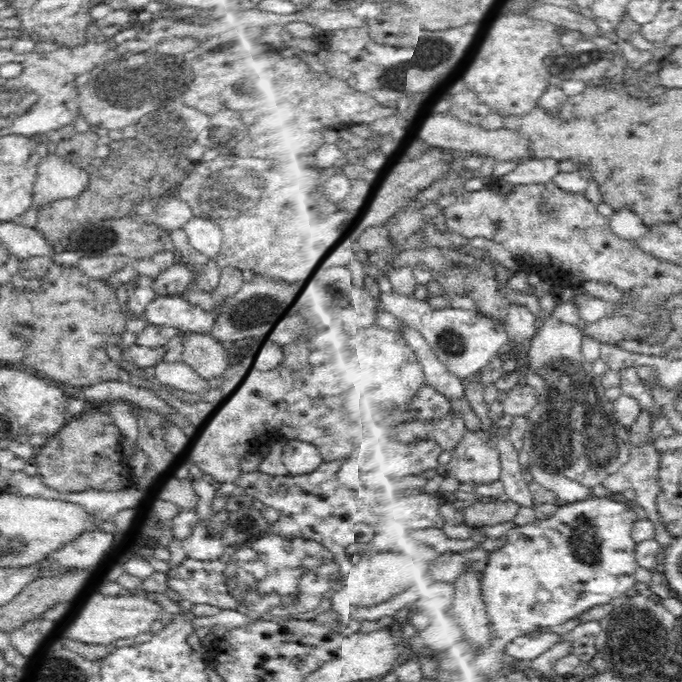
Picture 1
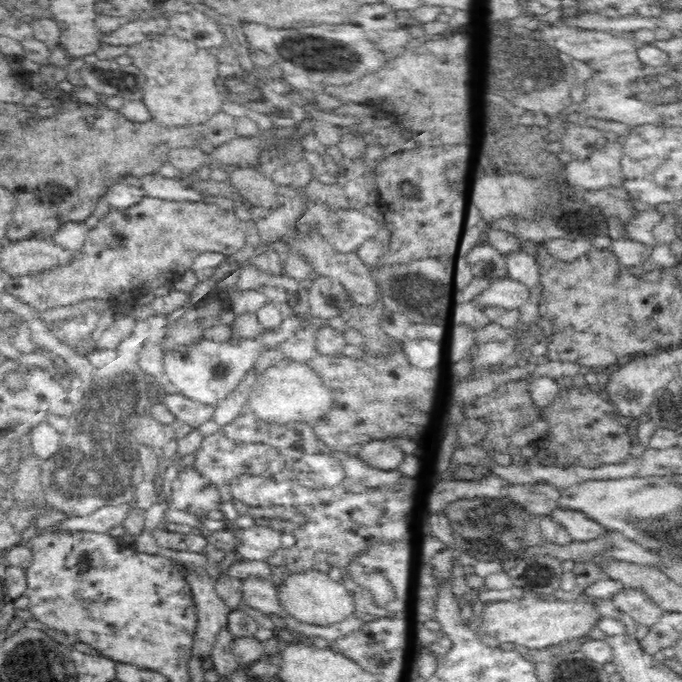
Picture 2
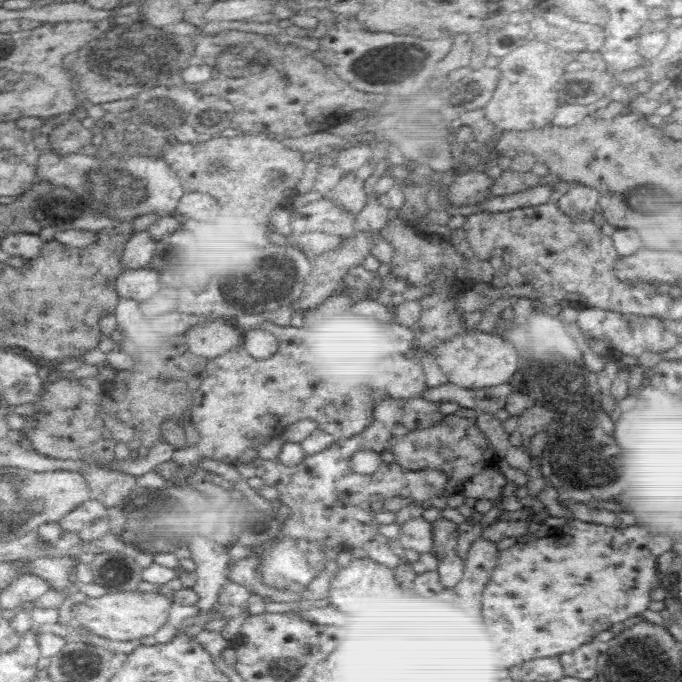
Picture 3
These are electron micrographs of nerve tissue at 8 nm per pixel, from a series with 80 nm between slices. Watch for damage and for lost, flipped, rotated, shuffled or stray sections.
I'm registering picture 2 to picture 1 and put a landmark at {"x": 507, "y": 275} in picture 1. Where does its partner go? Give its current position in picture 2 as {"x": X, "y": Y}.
{"x": 187, "y": 290}

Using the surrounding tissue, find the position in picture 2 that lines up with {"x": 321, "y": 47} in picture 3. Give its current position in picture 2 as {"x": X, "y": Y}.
{"x": 400, "y": 40}

